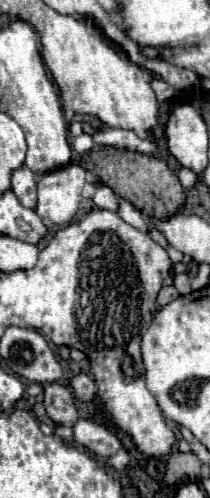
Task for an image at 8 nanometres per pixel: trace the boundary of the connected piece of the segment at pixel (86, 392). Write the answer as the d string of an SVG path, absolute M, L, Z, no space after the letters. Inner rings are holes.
M79 372L73 380L71 380L71 386L73 386L73 390L75 390L75 396L79 398L79 400L83 400L83 402L87 402L87 400L91 400L93 396L95 396L95 380L89 376L89 374L85 374L85 372Z

